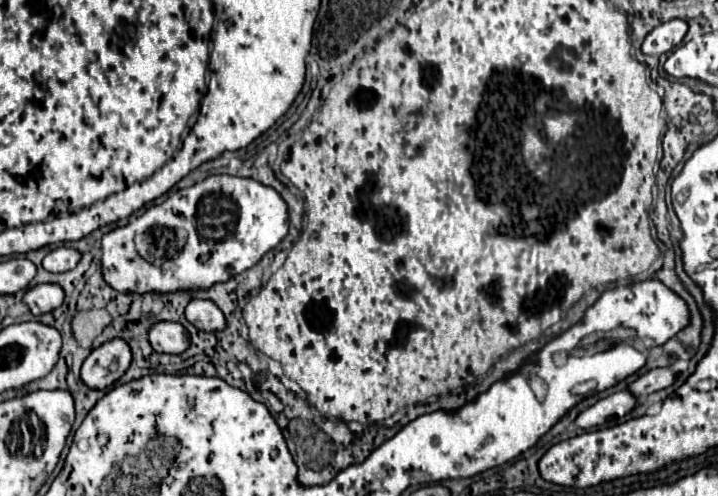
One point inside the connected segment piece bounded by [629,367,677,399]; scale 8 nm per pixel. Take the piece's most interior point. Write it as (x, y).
(656, 379)

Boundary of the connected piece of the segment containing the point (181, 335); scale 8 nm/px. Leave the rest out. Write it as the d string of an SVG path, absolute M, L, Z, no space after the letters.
M159 321L149 329L149 343L157 353L183 353L189 347L189 337L181 323Z

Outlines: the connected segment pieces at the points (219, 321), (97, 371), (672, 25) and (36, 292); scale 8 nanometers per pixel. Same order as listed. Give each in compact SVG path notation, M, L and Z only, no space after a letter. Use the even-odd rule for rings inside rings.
M191 299L185 307L185 317L201 331L219 331L225 327L221 309L209 299Z
M111 339L91 351L83 361L81 379L91 389L105 389L115 383L131 363L131 349L123 339Z
M671 19L667 23L655 27L645 37L641 51L645 55L655 55L655 57L659 57L663 53L669 53L671 49L675 49L683 41L687 29L689 29L689 25L683 19Z
M41 283L31 287L23 301L29 305L33 315L41 315L41 313L49 313L49 309L57 309L65 299L65 291L61 285L55 283Z

